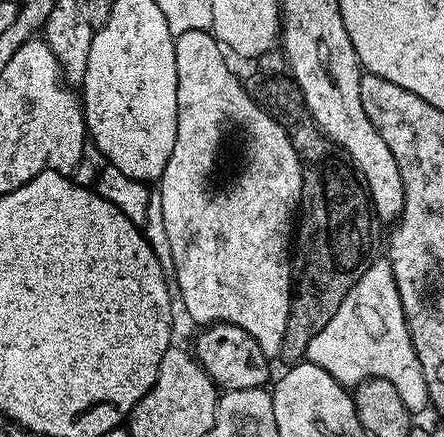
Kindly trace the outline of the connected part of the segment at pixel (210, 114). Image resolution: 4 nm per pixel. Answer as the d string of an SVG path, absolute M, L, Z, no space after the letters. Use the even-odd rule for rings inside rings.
M186 31L175 39L175 61L177 62L177 137L169 162L166 163L157 191L161 194L161 214L165 219L165 231L169 233L169 250L173 250L173 266L177 274L177 296L183 299L183 308L199 323L199 326L212 324L232 324L241 326L265 350L268 358L278 357L281 350L281 338L285 338L285 322L289 318L291 305L291 256L289 249L293 244L293 221L299 210L301 186L303 185L303 165L293 150L293 142L289 142L289 134L281 130L281 126L256 103L252 93L241 84L234 72L229 68L222 45L210 31ZM235 128L235 136L239 139L239 148L243 151L243 165L239 173L232 178L231 184L218 188L211 175L215 172L215 163L219 160L219 146L225 130Z

